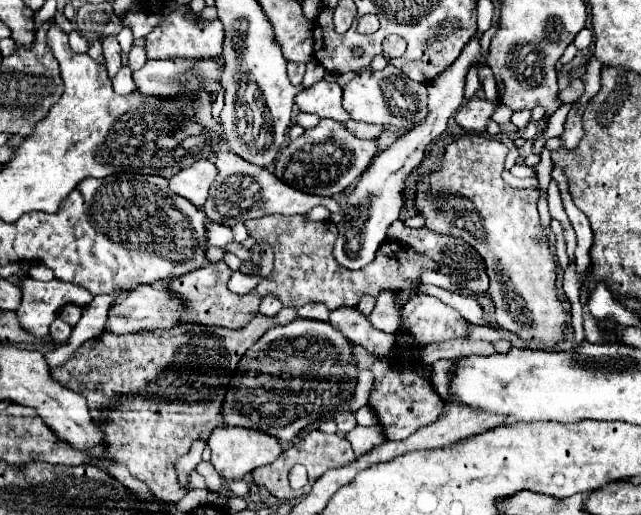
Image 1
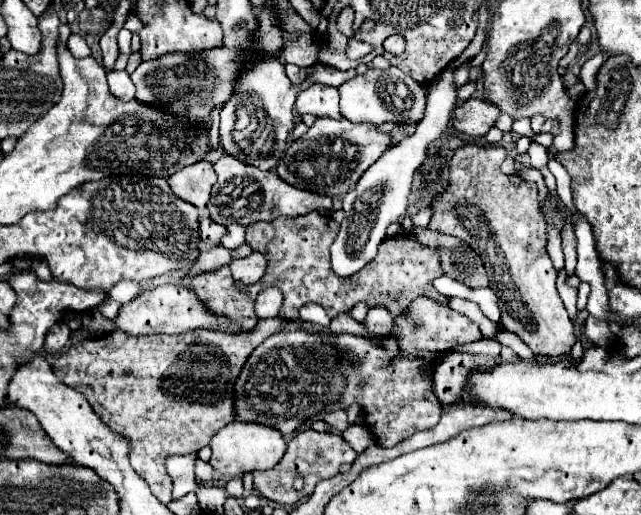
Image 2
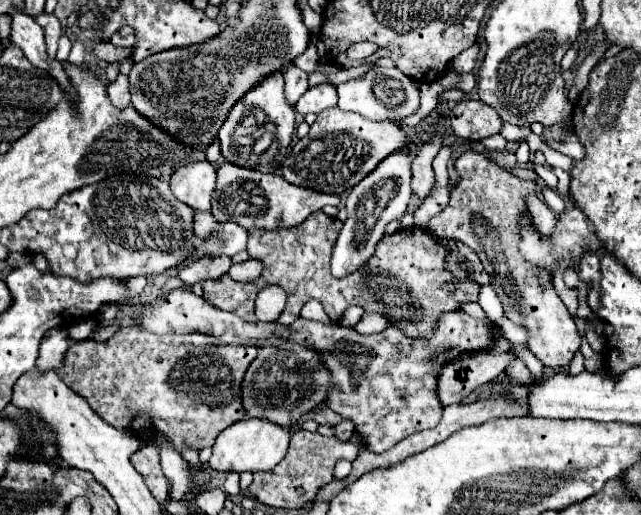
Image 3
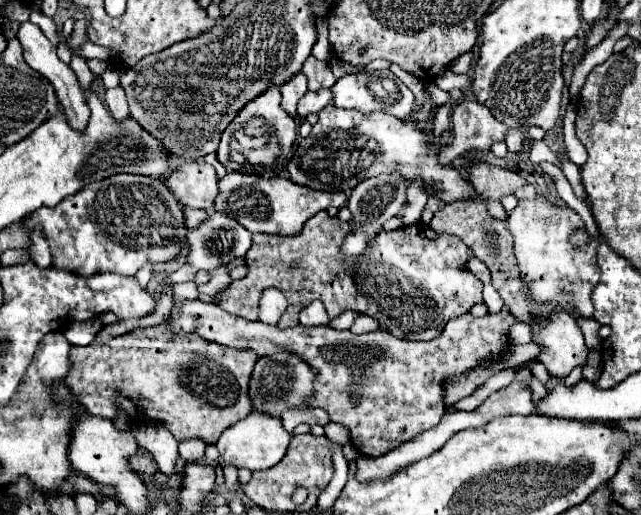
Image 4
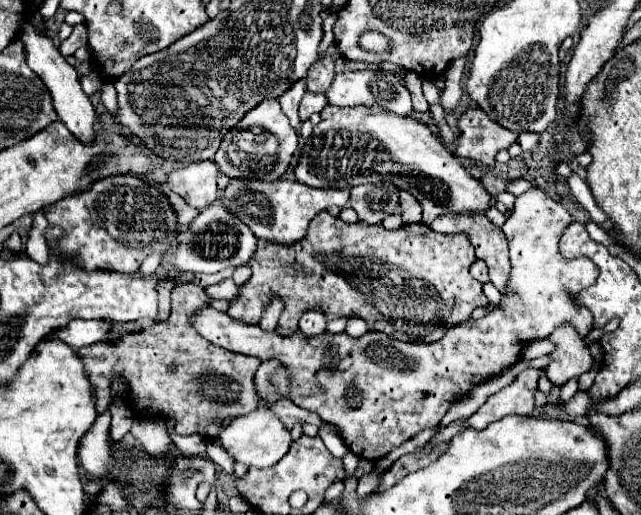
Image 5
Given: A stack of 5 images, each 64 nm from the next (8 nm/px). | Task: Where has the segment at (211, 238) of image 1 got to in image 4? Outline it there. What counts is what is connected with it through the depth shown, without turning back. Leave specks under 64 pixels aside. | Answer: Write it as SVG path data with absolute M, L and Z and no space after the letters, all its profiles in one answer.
M182 206L182 208L184 208L184 226L186 228L196 228L196 224L200 224L200 220L204 220L204 216L208 216L208 212L204 212L204 210L194 210L188 206Z

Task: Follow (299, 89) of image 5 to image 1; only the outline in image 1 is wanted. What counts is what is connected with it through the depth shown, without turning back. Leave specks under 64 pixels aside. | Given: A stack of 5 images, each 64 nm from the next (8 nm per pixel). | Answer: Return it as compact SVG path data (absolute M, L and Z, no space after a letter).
M288 62L288 78L292 84L300 84L304 78L304 70L306 64L296 64L296 62Z

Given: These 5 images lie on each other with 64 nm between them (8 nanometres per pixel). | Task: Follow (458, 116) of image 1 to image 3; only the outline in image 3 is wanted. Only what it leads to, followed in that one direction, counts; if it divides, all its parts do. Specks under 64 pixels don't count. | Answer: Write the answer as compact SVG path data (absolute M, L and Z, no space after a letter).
M460 100L450 112L450 124L456 124L454 136L460 140L480 142L500 134L502 120L480 100Z

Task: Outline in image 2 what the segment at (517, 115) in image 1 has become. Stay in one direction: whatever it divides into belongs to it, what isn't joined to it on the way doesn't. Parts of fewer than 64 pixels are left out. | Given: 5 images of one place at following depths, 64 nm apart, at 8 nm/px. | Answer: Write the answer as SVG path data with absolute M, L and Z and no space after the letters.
M524 118L524 120L516 120L512 125L513 131L519 135L527 136L531 142L535 142L533 140L533 130L531 128L530 119Z

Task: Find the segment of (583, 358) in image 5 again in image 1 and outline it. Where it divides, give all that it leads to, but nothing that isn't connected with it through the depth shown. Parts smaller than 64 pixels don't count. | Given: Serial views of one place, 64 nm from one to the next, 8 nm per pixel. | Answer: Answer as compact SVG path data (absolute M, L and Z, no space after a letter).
M466 134L462 138L458 138L458 142L452 142L442 158L442 166L438 172L430 174L430 176L422 176L420 182L418 182L418 188L416 188L416 208L420 210L420 214L424 214L426 218L426 228L430 228L432 232L440 232L440 234L448 234L448 236L456 236L456 238L464 238L470 246L474 246L478 250L478 254L484 258L486 262L486 272L490 276L490 296L496 304L496 322L504 328L504 330L510 330L514 334L518 334L524 342L528 342L528 348L538 348L538 350L544 350L544 348L554 348L558 344L564 342L566 338L566 330L568 330L568 322L566 322L566 310L560 302L560 296L556 294L556 262L554 262L554 256L550 252L550 246L548 246L548 236L546 232L542 230L540 226L540 216L538 216L538 210L536 210L536 200L538 200L538 192L528 192L528 190L516 190L512 186L508 186L504 180L502 180L502 164L504 164L504 158L508 154L508 148L506 144L502 144L500 140L492 140L492 138L486 138L482 134Z

